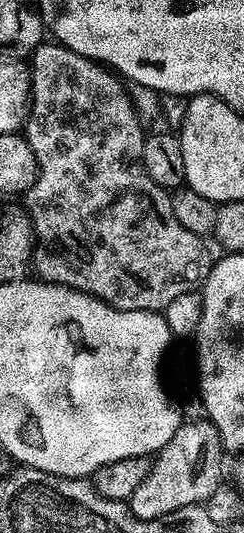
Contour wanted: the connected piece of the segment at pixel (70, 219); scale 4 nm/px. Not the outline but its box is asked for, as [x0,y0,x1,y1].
[25,41,212,312]

